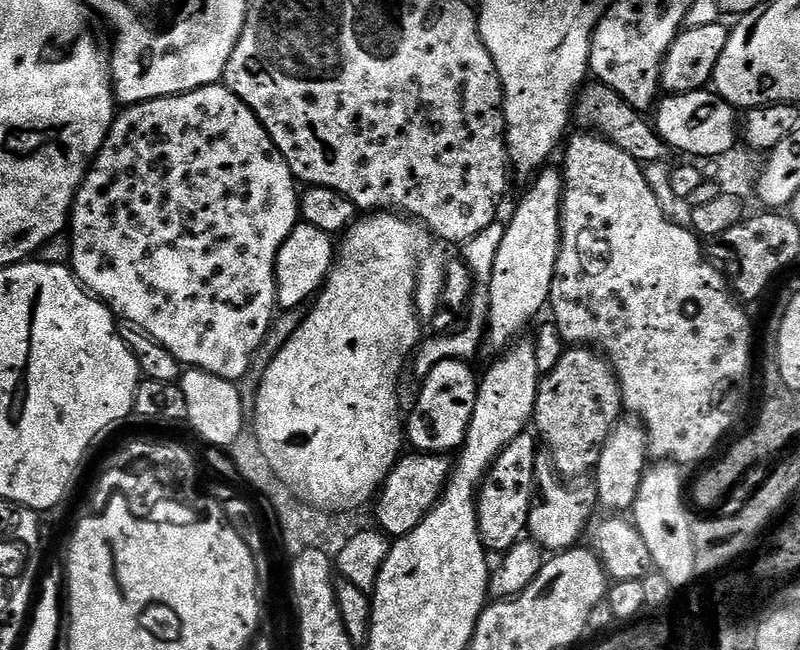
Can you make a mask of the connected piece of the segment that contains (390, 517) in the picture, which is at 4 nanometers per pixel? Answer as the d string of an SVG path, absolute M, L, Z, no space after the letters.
M440 454L401 455L392 472L384 480L384 487L375 501L374 520L379 531L392 538L410 534L424 520L424 515L436 505L450 475L450 464Z

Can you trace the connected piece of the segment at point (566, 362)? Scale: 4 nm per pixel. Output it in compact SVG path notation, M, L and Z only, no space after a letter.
M587 346L569 347L558 358L558 366L541 379L534 428L565 481L579 481L579 476L587 472L589 475L595 469L602 446L621 416L620 383L616 374L601 353Z

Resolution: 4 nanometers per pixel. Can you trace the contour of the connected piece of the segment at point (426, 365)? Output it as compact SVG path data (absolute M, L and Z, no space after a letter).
M497 222L486 226L486 230L482 230L482 234L474 234L474 238L470 238L462 245L464 252L463 263L466 265L473 281L476 285L470 297L470 312L472 308L472 317L468 320L468 325L461 332L457 330L449 331L447 334L433 335L433 340L425 339L420 347L414 353L414 364L416 360L417 377L423 378L430 374L430 370L434 370L434 366L438 366L438 362L446 362L447 360L462 360L465 362L475 361L475 356L480 352L480 344L485 343L486 333L488 331L488 311L490 310L490 298L488 297L488 283L492 277L494 270L494 254L498 254L498 246L502 242L502 234L504 233L504 224Z

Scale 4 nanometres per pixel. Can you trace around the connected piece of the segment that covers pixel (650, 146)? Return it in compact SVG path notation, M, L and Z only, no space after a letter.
M601 84L587 85L574 104L574 120L586 130L601 132L605 139L611 140L620 150L630 154L641 164L667 161L674 150L655 132L655 127L644 121L643 115L632 108L616 92Z

